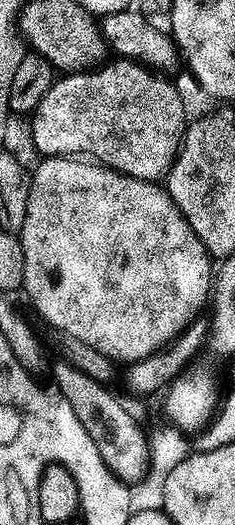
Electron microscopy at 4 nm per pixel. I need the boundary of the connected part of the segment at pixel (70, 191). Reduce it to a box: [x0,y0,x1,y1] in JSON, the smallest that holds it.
[20,156,212,364]

